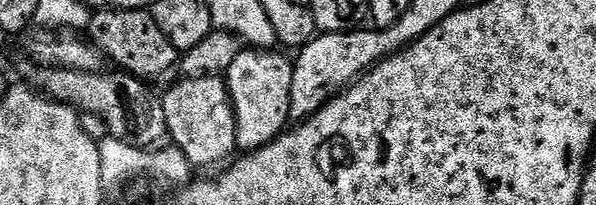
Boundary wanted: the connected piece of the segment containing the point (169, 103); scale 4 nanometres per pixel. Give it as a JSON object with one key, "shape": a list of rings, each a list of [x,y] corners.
{"shape":[[[213,74],[199,78],[183,77],[181,81],[167,94],[161,95],[169,141],[188,159],[191,167],[221,167],[235,153],[238,145],[234,105],[230,102],[226,83]]]}

